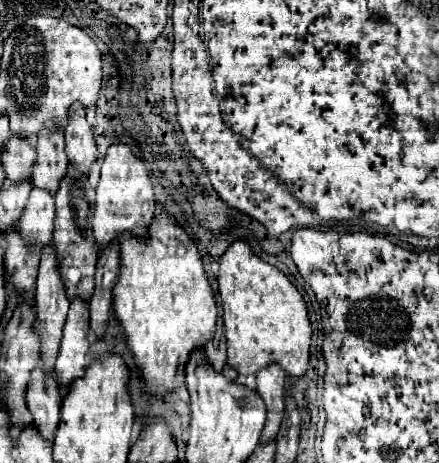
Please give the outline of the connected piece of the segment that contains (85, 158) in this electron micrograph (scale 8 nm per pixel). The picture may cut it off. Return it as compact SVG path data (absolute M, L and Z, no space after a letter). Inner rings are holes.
M72 103L72 115L68 115L68 127L64 127L64 133L66 133L66 155L70 163L74 163L82 173L88 173L90 163L98 157L98 153L92 127L80 103Z

